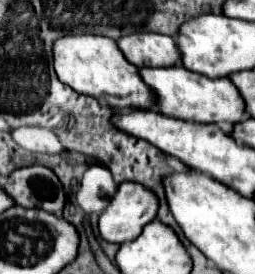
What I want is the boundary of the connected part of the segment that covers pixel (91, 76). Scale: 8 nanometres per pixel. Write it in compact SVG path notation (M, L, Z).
M65 35L53 43L53 65L61 83L69 85L77 93L105 99L113 109L151 109L153 95L143 85L137 67L119 53L117 43L99 35Z

